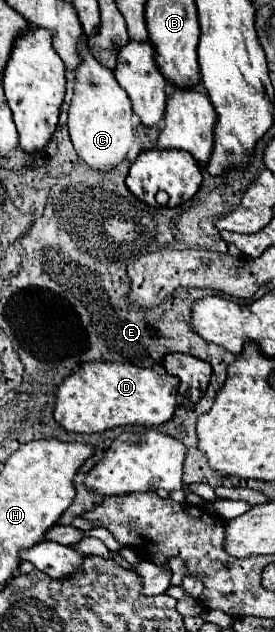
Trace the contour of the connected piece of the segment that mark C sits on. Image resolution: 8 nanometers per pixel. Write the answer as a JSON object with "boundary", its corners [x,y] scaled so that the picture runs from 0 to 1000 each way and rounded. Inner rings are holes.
{"boundary":[[[309,54],[295,57],[295,70],[280,73],[280,82],[295,85],[295,101],[280,104],[280,114],[273,114],[273,146],[265,146],[265,158],[258,158],[258,168],[251,168],[251,215],[258,215],[258,225],[265,225],[280,244],[302,256],[316,256],[331,266],[353,266],[353,269],[396,269],[396,266],[411,266],[418,259],[433,259],[440,253],[462,250],[462,241],[484,228],[476,158],[462,152],[462,146],[425,133],[411,111],[375,108],[345,95],[345,89],[324,82]]]}

